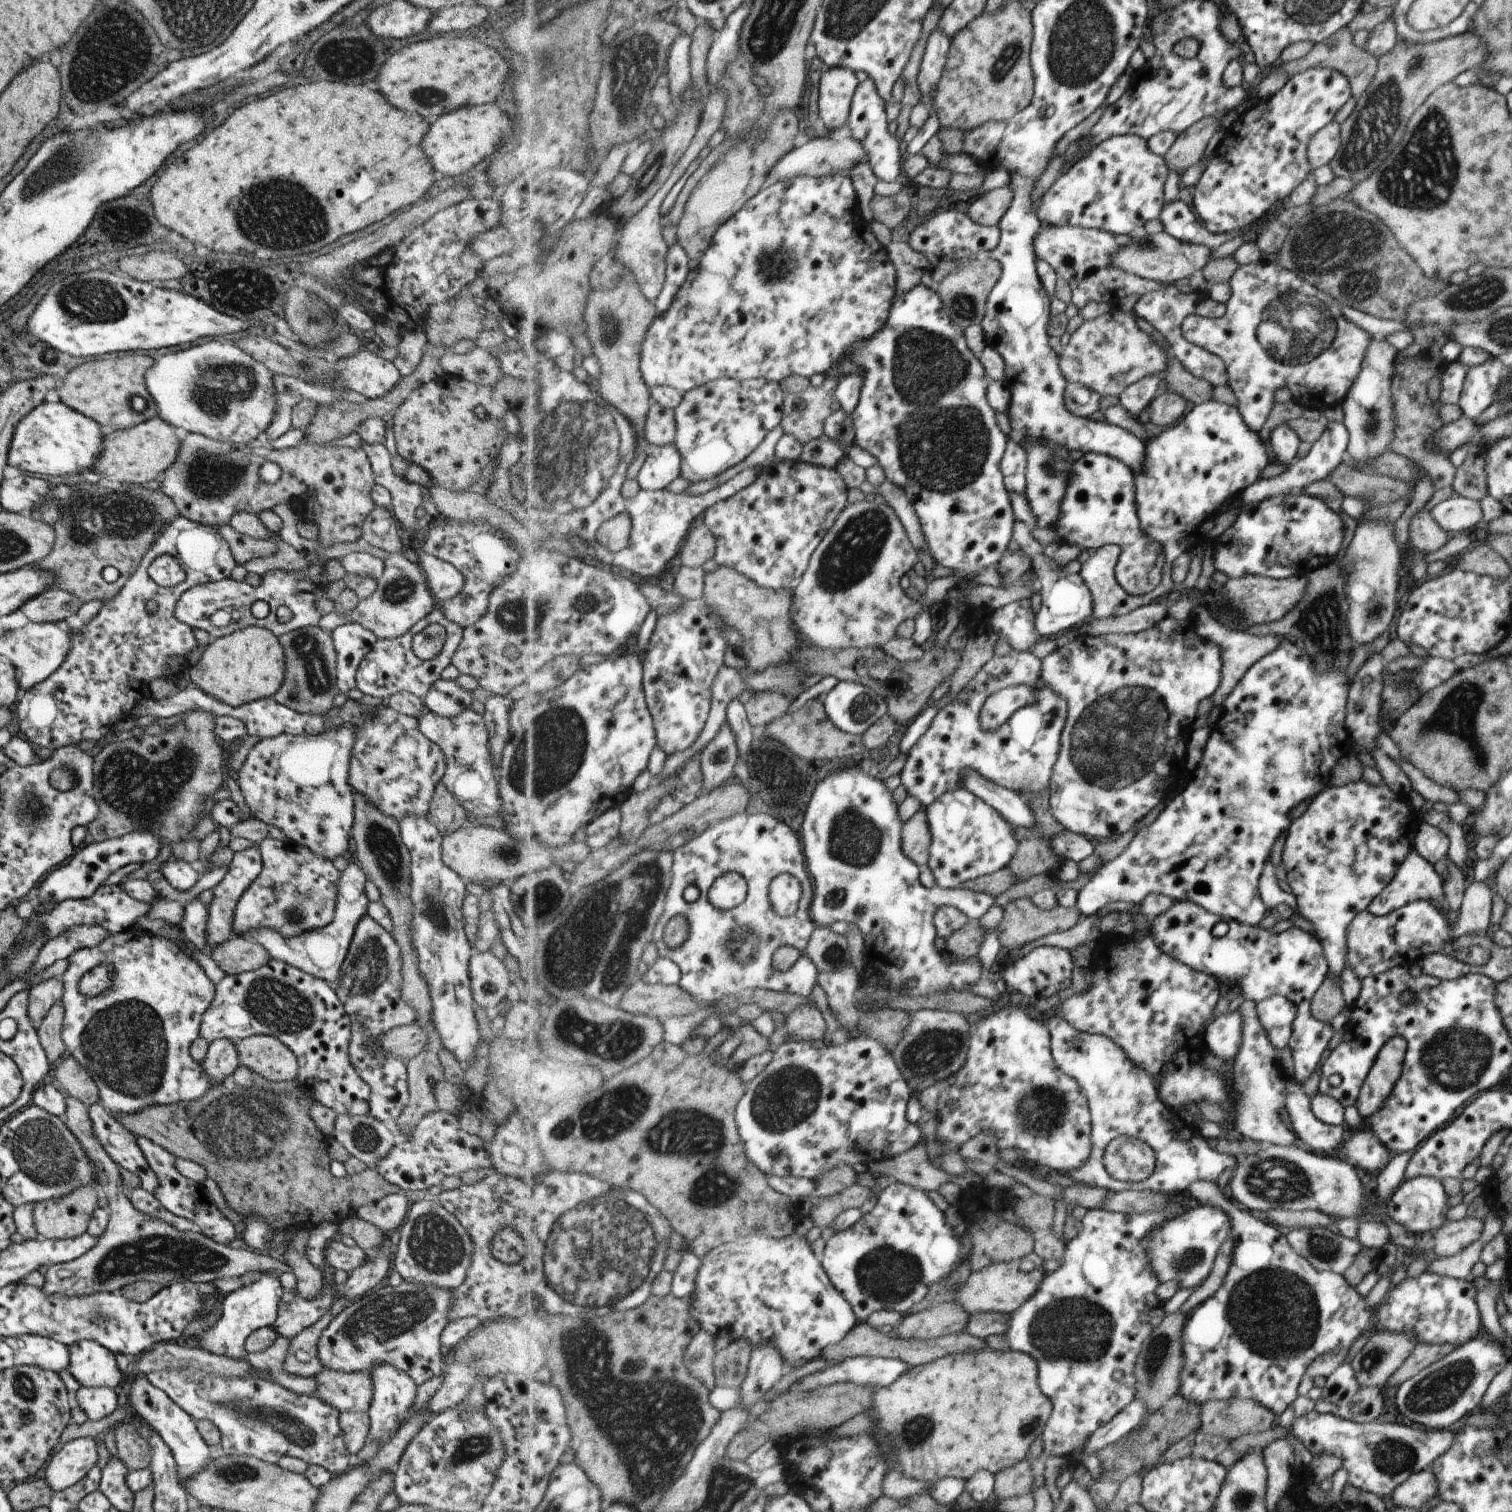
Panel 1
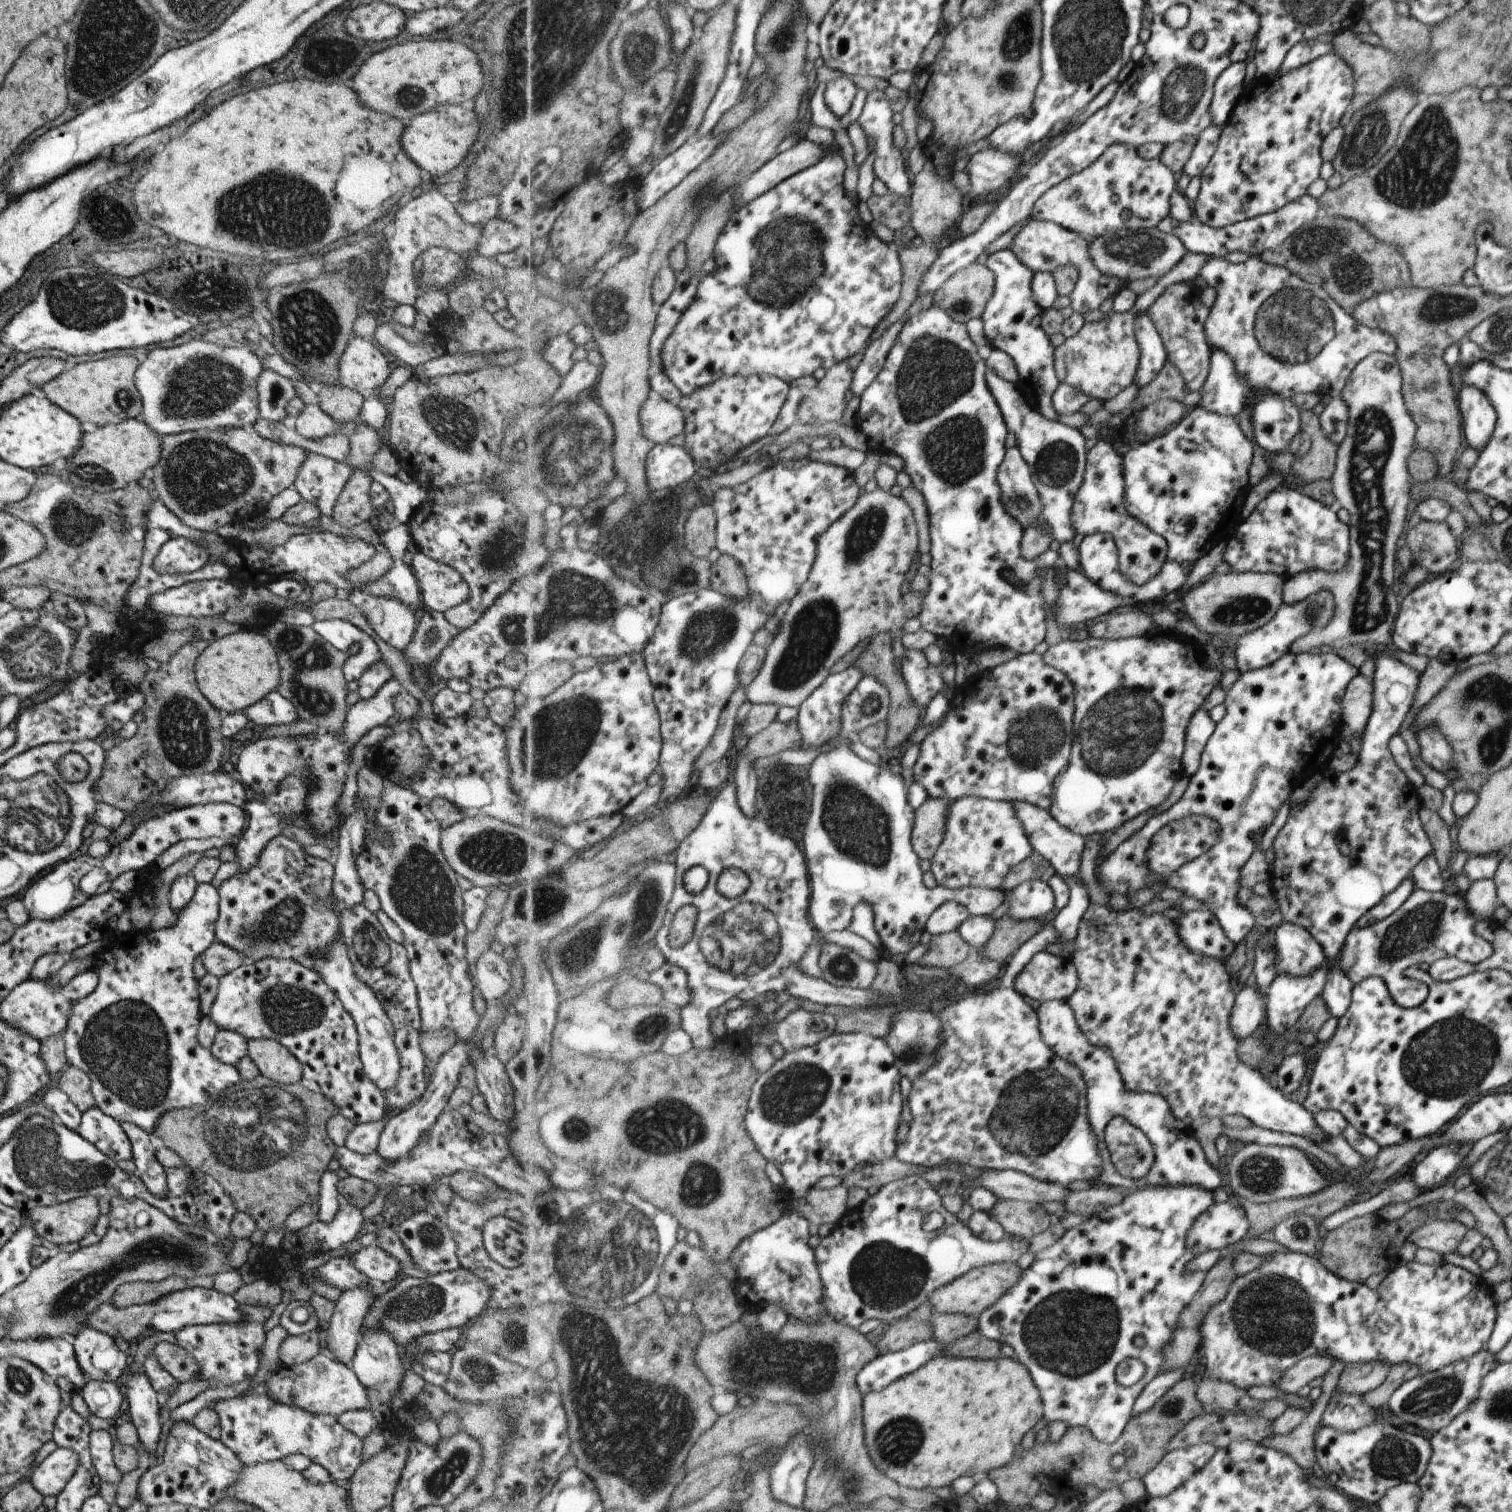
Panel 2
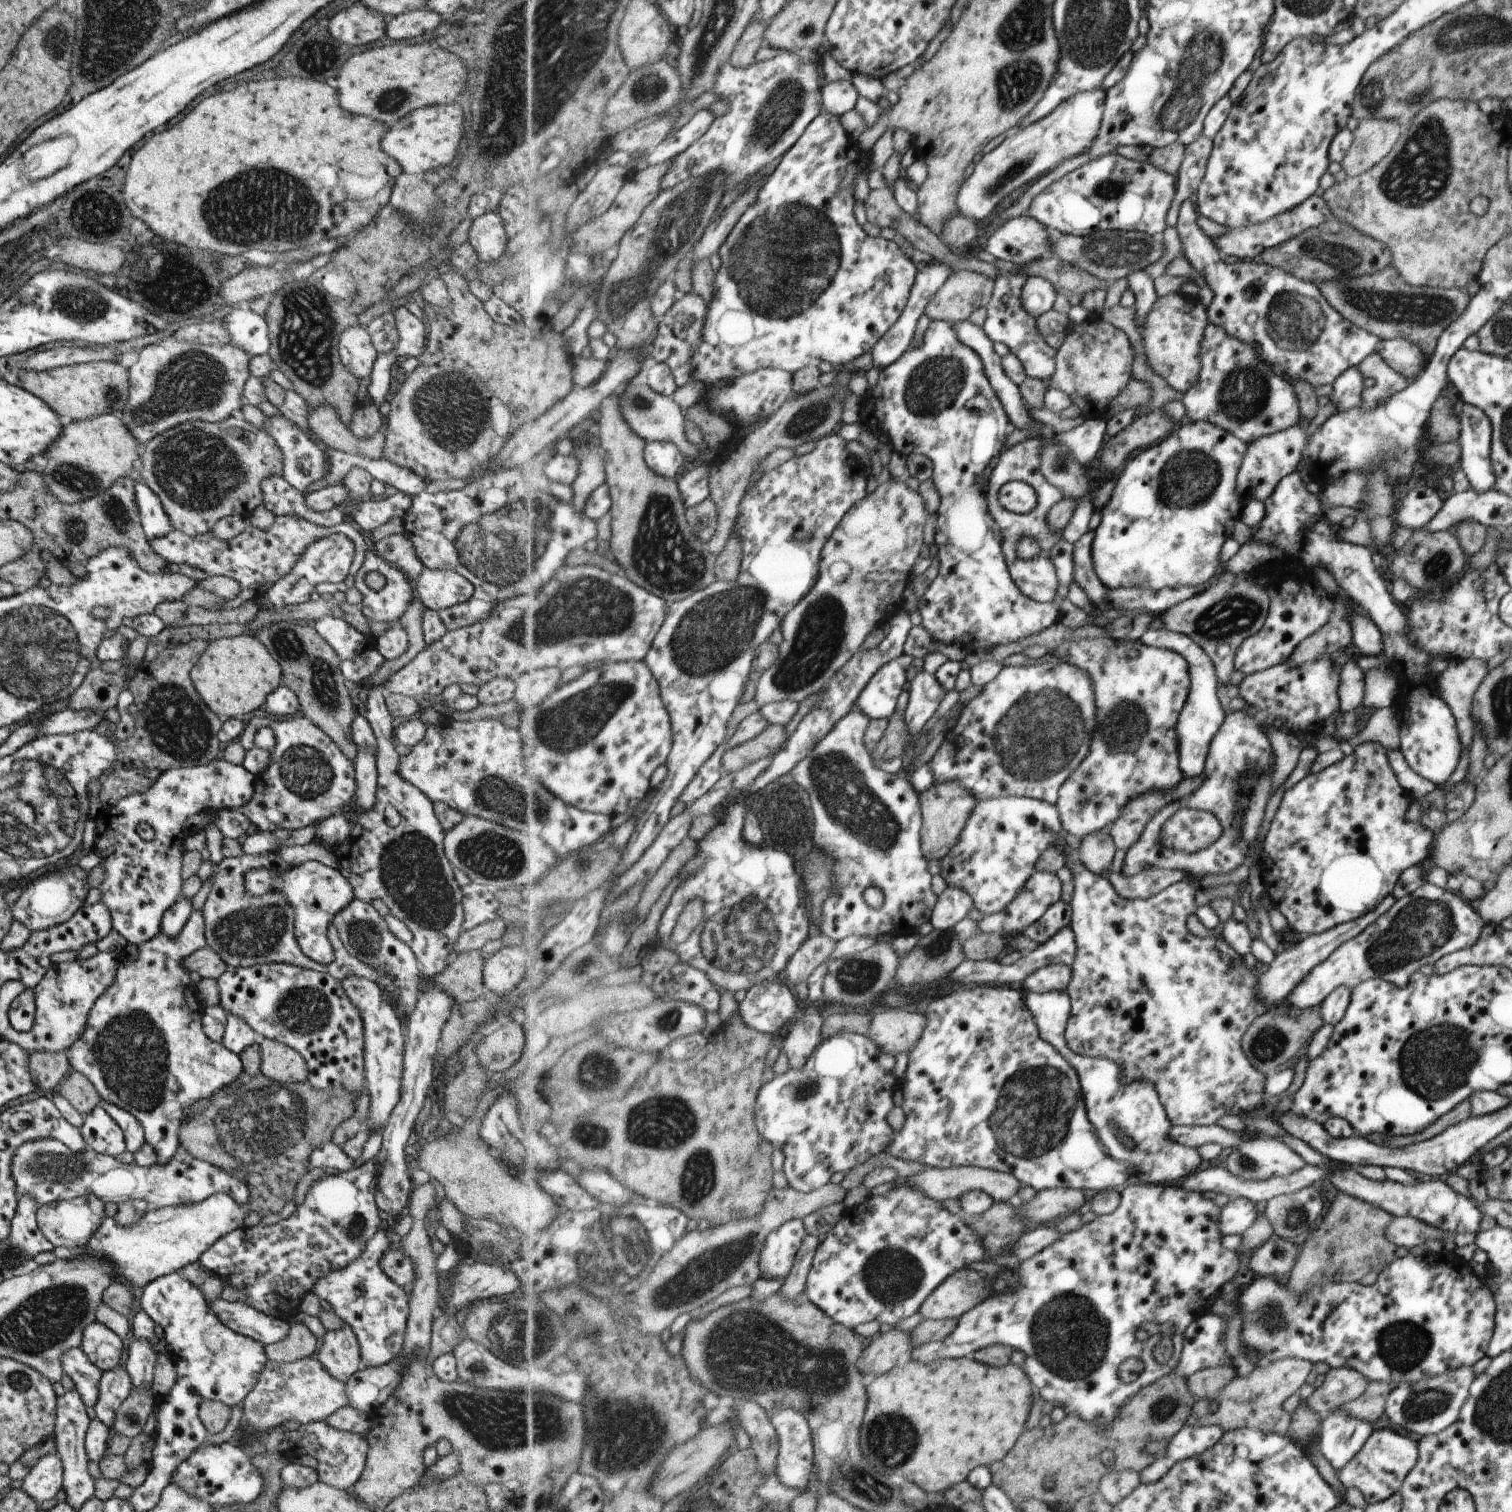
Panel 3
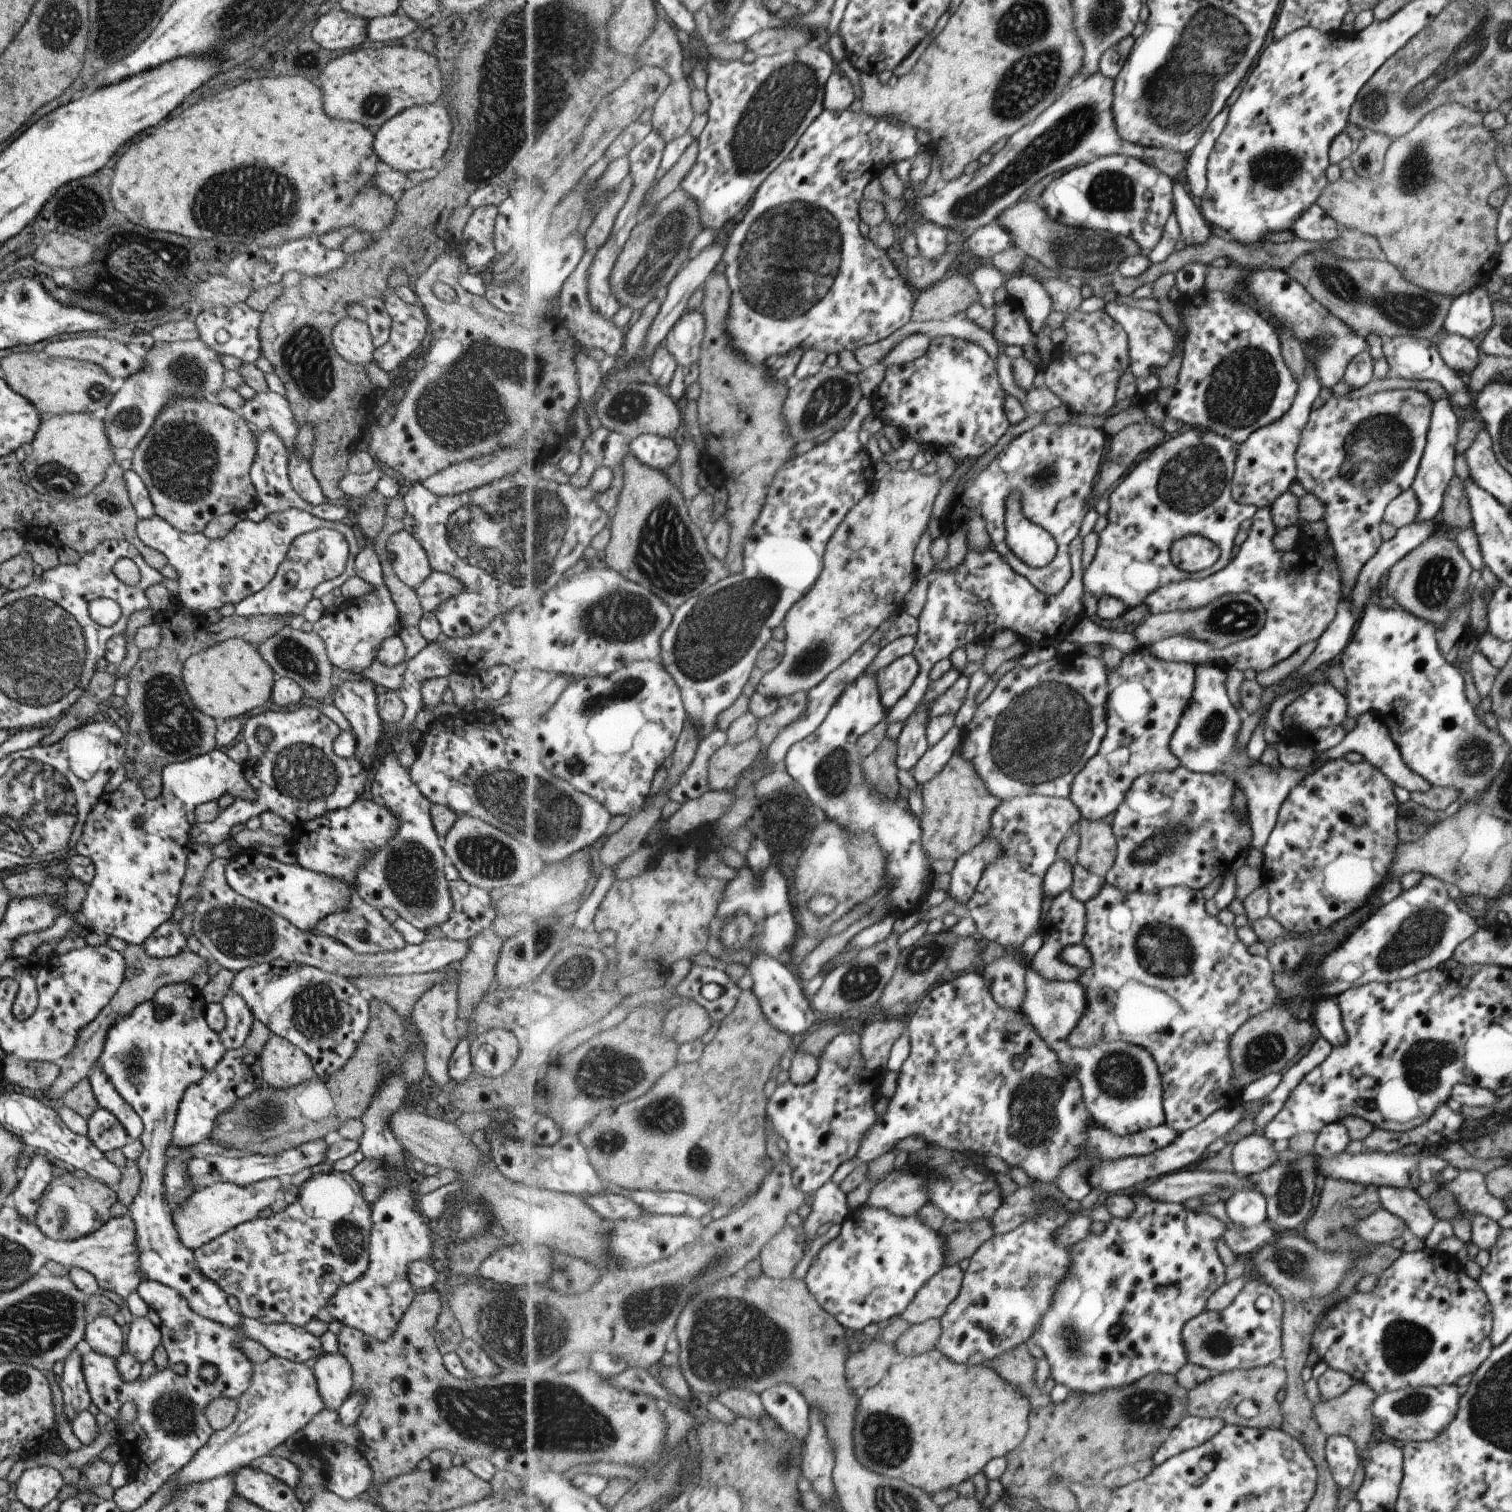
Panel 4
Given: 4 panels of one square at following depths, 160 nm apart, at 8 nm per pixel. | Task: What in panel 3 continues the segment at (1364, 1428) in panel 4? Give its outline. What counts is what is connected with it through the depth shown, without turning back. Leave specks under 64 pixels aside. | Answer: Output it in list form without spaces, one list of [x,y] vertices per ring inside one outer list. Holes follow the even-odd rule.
[[[1369,1381],[1361,1396],[1346,1402],[1339,1409],[1343,1409],[1352,1417],[1372,1422],[1384,1412],[1384,1402],[1387,1395],[1395,1387],[1391,1383]]]

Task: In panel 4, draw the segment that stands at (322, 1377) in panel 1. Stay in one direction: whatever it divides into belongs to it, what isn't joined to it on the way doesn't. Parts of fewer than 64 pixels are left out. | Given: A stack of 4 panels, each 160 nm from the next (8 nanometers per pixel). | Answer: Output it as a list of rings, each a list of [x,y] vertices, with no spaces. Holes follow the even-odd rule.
[[[271,1356],[265,1362],[252,1363],[252,1365],[253,1372],[249,1379],[249,1386],[236,1399],[237,1410],[233,1420],[229,1426],[213,1431],[207,1442],[194,1454],[193,1460],[180,1468],[179,1474],[177,1474],[178,1485],[173,1495],[183,1485],[229,1475],[236,1468],[249,1465],[252,1460],[267,1455],[269,1450],[273,1450],[278,1444],[284,1443],[324,1408],[310,1364]]]

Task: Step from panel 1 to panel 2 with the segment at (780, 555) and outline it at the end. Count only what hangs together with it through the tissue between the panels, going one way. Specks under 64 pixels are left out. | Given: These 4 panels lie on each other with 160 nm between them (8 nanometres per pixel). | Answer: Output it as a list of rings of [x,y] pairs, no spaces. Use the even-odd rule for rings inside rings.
[[[807,457],[786,462],[776,460],[748,481],[732,488],[719,487],[713,493],[712,505],[718,520],[716,548],[722,554],[736,558],[744,566],[750,597],[746,601],[738,601],[722,595],[711,586],[673,597],[664,603],[656,634],[643,650],[649,676],[656,688],[654,699],[662,718],[664,749],[660,768],[663,770],[664,784],[659,803],[673,802],[685,796],[682,792],[691,784],[693,763],[713,740],[723,709],[739,688],[739,662],[749,648],[753,634],[761,627],[768,628],[771,620],[775,620],[777,606],[784,600],[791,602],[803,588],[816,562],[820,538],[856,505],[860,498],[859,492],[861,488],[854,471]]]

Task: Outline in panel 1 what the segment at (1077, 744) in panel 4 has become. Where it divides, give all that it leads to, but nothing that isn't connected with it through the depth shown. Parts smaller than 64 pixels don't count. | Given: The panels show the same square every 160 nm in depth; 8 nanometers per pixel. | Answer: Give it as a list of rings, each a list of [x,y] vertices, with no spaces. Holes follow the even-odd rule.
[[[1011,650],[1006,656],[995,655],[965,690],[937,713],[934,724],[908,754],[900,772],[907,794],[920,800],[925,808],[945,793],[963,787],[964,774],[973,769],[986,779],[1021,794],[1037,796],[1049,788],[1068,720],[1068,702],[1045,684],[1042,674],[1042,659],[1032,651]],[[1016,685],[1033,685],[1038,690],[1038,701],[1019,709],[999,730],[985,731],[980,725],[980,714],[988,698]]]

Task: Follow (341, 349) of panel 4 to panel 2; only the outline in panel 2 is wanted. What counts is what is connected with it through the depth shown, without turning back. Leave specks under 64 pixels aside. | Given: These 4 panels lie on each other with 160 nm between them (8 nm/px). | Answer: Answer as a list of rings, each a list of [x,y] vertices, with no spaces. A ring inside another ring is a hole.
[[[350,337],[338,358],[338,386],[359,394],[379,389],[390,374],[387,360],[369,339]]]

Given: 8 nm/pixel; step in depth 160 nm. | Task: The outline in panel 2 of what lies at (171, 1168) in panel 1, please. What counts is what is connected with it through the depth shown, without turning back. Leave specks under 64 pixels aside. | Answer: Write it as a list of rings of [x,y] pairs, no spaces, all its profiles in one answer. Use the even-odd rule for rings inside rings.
[[[125,1122],[119,1124],[130,1142],[135,1174],[153,1196],[161,1199],[168,1192],[166,1174],[164,1168],[156,1162],[156,1150],[149,1142],[148,1134],[134,1124]]]

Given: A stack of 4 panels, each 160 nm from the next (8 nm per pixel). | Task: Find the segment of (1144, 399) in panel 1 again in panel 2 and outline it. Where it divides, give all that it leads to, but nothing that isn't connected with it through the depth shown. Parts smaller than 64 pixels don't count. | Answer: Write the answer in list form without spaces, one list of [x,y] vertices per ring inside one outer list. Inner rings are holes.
[[[1143,313],[1136,324],[1136,335],[1141,347],[1142,357],[1136,383],[1140,390],[1150,385],[1163,370],[1168,354],[1159,331],[1147,313]]]

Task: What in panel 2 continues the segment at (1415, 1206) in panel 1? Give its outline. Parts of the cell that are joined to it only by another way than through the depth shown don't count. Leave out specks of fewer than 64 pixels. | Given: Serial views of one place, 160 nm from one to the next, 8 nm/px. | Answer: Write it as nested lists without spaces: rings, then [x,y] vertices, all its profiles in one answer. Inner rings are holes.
[[[1447,1143],[1445,1146],[1426,1151],[1418,1160],[1409,1178],[1419,1186],[1426,1186],[1432,1190],[1432,1186],[1438,1186],[1442,1180],[1449,1176],[1453,1169],[1459,1165],[1470,1150],[1471,1145],[1458,1145]]]

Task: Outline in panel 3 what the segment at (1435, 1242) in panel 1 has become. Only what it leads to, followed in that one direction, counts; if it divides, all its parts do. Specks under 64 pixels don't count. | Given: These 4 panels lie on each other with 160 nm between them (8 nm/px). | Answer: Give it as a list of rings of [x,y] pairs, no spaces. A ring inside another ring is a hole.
[[[1392,1217],[1384,1235],[1395,1247],[1404,1246],[1409,1249],[1412,1246],[1424,1246],[1427,1240],[1441,1240],[1441,1252],[1453,1253],[1455,1248],[1453,1238],[1445,1231],[1413,1217]]]

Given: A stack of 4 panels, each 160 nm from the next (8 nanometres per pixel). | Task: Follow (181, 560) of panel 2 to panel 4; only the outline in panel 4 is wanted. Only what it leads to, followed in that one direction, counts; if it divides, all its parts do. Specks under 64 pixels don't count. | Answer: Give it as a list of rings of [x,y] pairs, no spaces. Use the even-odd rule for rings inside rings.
[[[290,508],[273,511],[259,522],[241,519],[223,538],[208,539],[202,532],[181,532],[155,515],[148,519],[137,519],[135,534],[143,544],[160,552],[168,564],[177,570],[176,598],[179,604],[201,615],[207,610],[220,609],[223,604],[235,606],[240,600],[260,591],[273,578],[294,538],[318,528],[338,530],[348,544],[348,557],[343,572],[316,586],[314,596],[319,599],[333,588],[340,588],[341,584],[354,576],[354,556],[360,548],[355,543],[351,527],[341,521],[324,521],[308,512]]]

